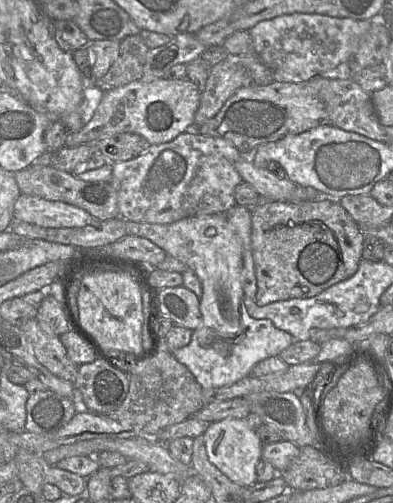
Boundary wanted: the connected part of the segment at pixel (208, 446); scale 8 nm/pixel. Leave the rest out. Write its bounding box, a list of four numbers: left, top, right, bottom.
[201,418,263,487]

